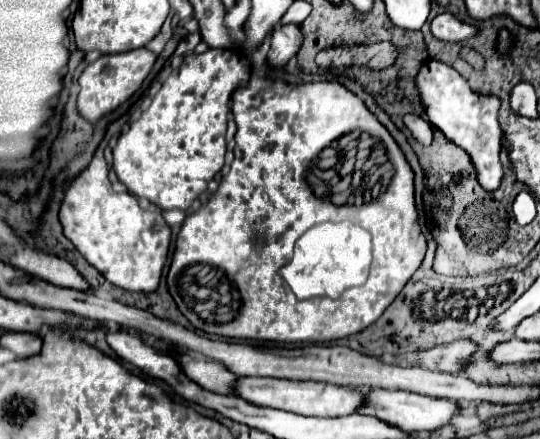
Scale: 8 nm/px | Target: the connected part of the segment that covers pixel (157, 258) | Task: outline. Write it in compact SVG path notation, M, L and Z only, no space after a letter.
M105 142L95 152L91 166L65 190L65 200L59 210L63 234L111 284L131 292L153 292L157 290L167 260L171 228L165 224L161 210L147 212L133 194L113 192L103 148Z

